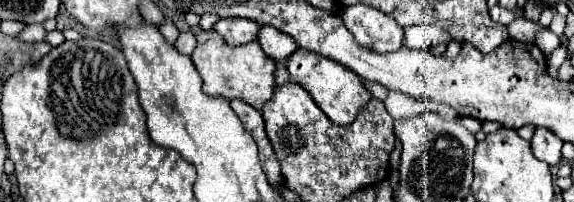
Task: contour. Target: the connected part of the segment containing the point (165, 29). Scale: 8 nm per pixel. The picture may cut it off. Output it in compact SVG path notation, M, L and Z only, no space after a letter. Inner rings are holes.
M164 16L164 22L160 24L160 32L162 32L162 36L164 36L170 44L174 44L172 40L178 36L178 30L176 30L176 26L172 24L172 20L170 20L168 16Z

